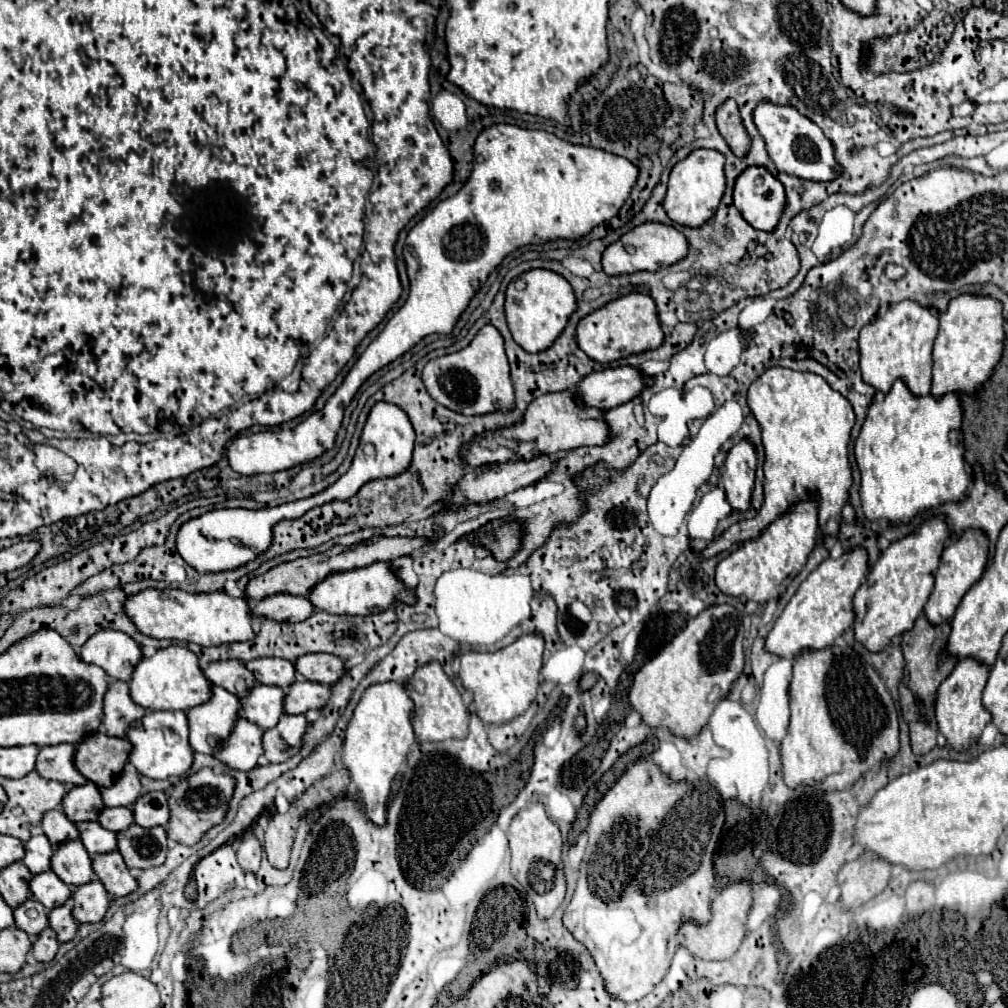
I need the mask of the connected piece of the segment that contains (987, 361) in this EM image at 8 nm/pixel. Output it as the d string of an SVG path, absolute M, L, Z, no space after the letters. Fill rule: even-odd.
M960 295L950 301L948 311L940 315L940 331L934 343L934 371L930 395L940 399L946 393L976 395L992 377L1002 357L1004 317L1002 305L992 297Z

